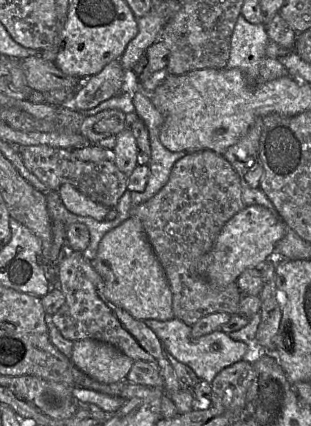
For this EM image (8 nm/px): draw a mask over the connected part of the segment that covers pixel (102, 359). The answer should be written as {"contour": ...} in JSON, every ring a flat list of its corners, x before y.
{"contour":[[95,339,74,341,71,360,82,372,105,384,125,379,134,363,113,345]]}

